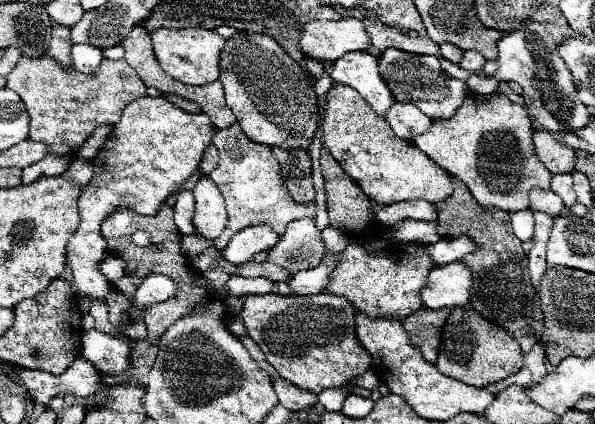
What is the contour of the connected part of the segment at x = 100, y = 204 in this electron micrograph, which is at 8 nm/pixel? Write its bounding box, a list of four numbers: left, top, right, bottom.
[67,96,215,340]

